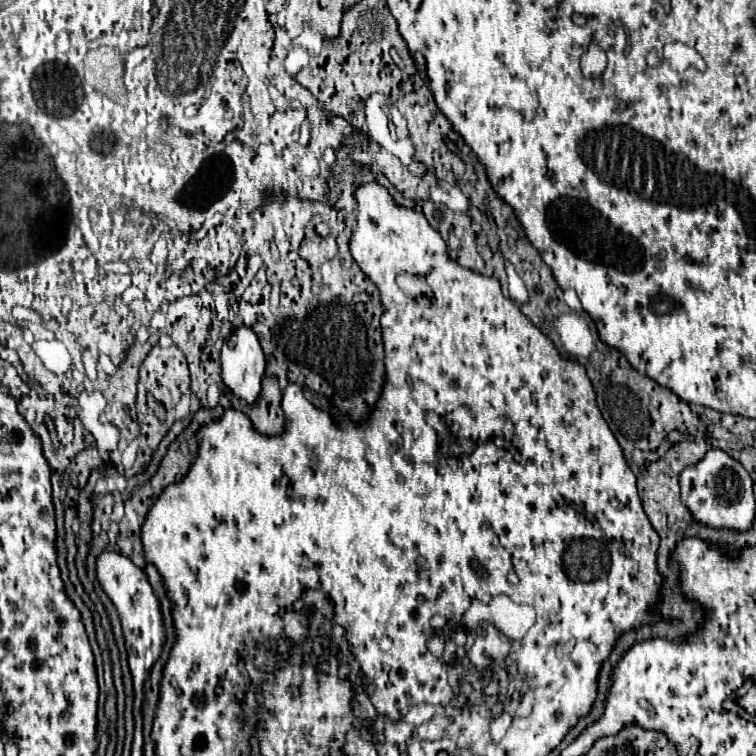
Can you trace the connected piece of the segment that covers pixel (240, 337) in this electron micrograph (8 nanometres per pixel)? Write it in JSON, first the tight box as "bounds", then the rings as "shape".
{"bounds":[221,326,265,404],"shape":[[[241,326],[223,344],[221,350],[223,384],[247,404],[253,404],[261,394],[261,378],[265,372],[265,356],[251,328]]]}

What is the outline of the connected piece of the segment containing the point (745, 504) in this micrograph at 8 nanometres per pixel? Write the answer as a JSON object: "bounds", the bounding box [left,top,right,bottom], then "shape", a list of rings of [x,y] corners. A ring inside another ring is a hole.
{"bounds":[679,450,755,530],"shape":[[[709,450],[705,458],[695,462],[693,466],[683,468],[679,474],[679,486],[681,486],[681,502],[691,512],[693,520],[721,530],[749,530],[755,520],[755,498],[751,488],[751,476],[743,468],[743,464],[735,458],[731,458],[723,450]]]}

